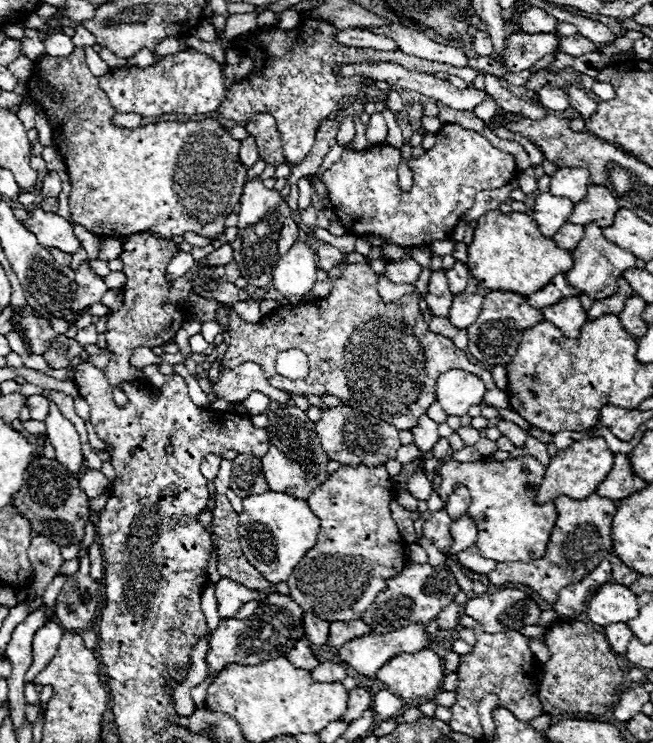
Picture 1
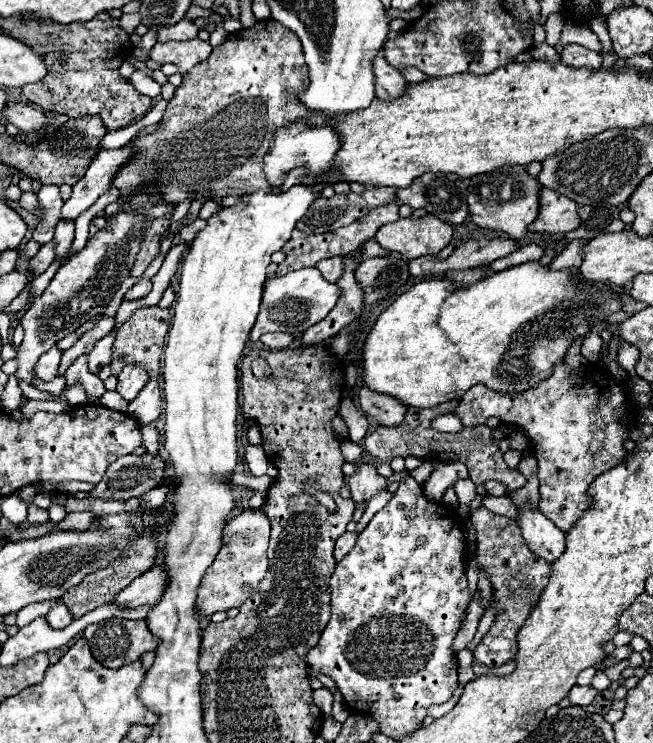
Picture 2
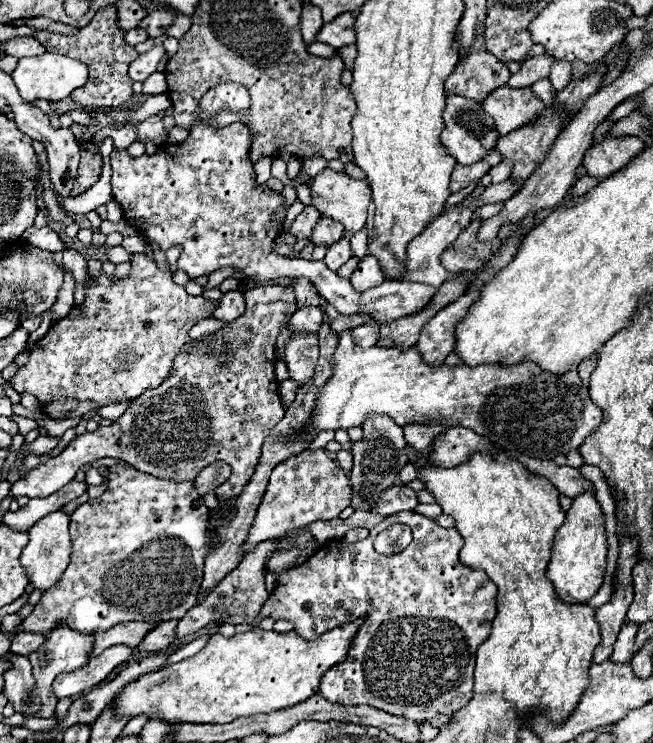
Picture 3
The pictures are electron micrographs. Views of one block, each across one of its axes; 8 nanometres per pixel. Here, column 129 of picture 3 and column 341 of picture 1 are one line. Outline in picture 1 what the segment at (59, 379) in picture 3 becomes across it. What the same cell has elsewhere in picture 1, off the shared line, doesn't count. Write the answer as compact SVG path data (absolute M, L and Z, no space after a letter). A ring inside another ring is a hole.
M346 264L326 298L310 300L302 306L280 306L256 324L240 320L232 310L230 346L224 354L224 368L254 362L266 372L270 386L282 392L296 396L330 394L350 408L370 412L394 424L398 430L412 430L418 418L426 414L436 400L438 376L450 368L474 372L486 386L484 402L488 406L508 408L508 396L504 390L496 388L490 372L474 366L452 340L428 330L418 306L418 294L412 292L394 302L384 302L376 290L376 280L378 276L368 264ZM288 348L302 350L310 360L310 374L300 382L276 374L276 358Z

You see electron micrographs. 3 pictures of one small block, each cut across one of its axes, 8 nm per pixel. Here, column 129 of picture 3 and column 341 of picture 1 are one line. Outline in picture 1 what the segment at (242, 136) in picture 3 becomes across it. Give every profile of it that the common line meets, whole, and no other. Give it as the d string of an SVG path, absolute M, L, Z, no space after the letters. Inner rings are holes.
M444 124L436 132L436 146L408 162L414 174L410 192L398 188L398 162L398 148L376 144L364 152L344 150L340 160L322 174L332 210L348 232L356 236L382 236L402 248L448 240L462 214L474 206L474 196L478 192L502 188L518 174L512 154L494 148L478 132L458 128L458 124Z

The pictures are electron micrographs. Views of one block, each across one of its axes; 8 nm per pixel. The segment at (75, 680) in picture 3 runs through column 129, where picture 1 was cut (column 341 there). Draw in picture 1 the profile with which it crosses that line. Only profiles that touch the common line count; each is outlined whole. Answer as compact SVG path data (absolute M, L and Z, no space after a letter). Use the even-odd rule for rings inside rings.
M410 624L406 628L400 628L390 634L372 636L366 634L358 640L350 640L350 644L344 644L338 648L338 656L352 666L358 674L366 678L374 678L374 674L394 656L398 654L414 654L422 650L426 644L424 638L424 626Z

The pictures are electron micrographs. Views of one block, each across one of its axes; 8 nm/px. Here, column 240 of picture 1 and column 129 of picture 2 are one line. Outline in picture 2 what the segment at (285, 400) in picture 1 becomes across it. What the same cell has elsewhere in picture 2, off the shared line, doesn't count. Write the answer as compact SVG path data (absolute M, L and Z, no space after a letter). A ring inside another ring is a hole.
M128 364L118 374L118 388L116 388L116 392L120 392L126 400L134 400L136 394L144 388L144 384L148 380L150 380L150 376L148 376L148 372L144 372L144 368L140 368L136 364Z

